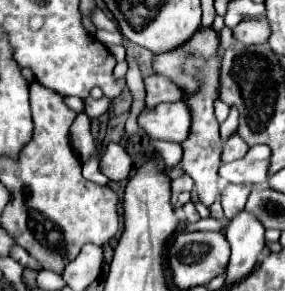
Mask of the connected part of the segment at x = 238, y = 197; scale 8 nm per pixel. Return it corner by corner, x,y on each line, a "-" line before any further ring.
228,184
228,186
222,188
220,202
222,202
224,214
226,214
228,220
234,214
238,214
238,210
244,208
244,204
246,204
248,194
252,192
252,188
256,188
256,186
250,186
250,184

